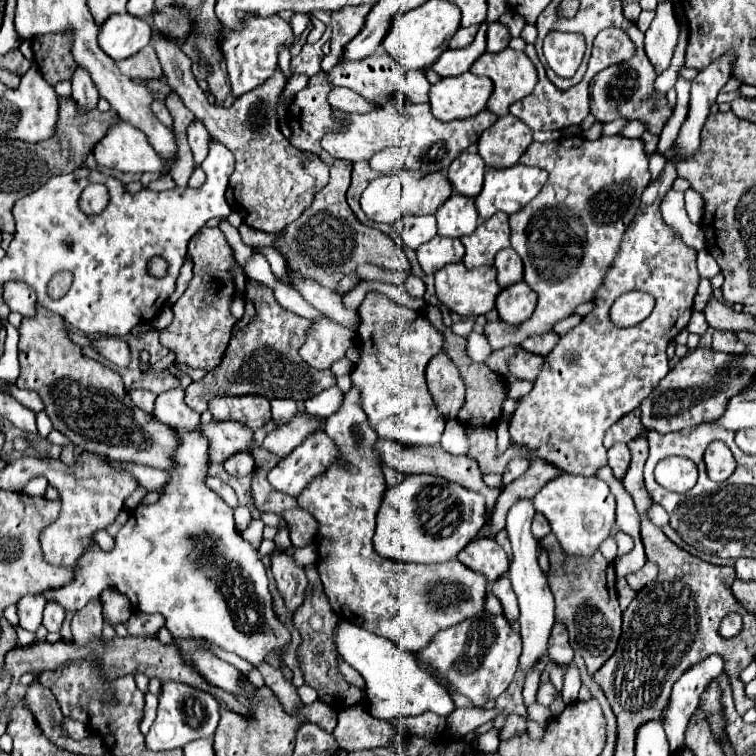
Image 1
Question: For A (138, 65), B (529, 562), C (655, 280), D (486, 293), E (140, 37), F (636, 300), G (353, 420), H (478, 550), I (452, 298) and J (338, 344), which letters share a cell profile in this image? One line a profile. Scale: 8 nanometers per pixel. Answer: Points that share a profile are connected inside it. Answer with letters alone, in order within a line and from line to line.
A
B
C
D I
E
F
G
H
J

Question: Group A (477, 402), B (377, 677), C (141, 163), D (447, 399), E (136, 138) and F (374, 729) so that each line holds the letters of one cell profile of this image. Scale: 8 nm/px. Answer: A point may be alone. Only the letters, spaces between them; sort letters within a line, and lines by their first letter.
A
B
C E
D
F

